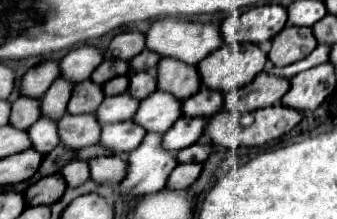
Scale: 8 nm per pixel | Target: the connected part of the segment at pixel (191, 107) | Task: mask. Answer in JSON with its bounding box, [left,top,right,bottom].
[182,86,224,118]

